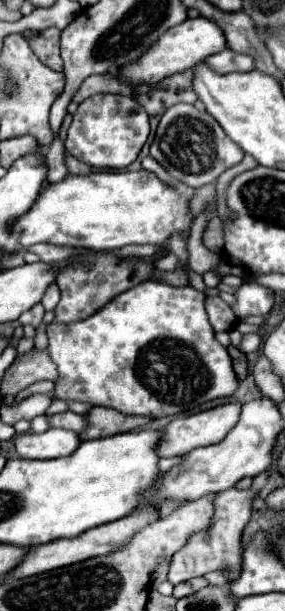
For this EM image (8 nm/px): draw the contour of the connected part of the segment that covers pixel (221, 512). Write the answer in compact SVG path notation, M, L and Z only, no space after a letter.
M262 472L254 478L248 490L228 488L226 492L216 496L216 512L208 528L208 534L206 532L194 534L190 542L174 554L174 560L168 572L168 580L172 584L180 584L184 580L204 576L212 570L224 570L228 574L228 582L234 582L238 578L238 572L242 570L242 532L252 516L252 502L258 496L258 492L264 488L266 480L268 480L268 472Z

